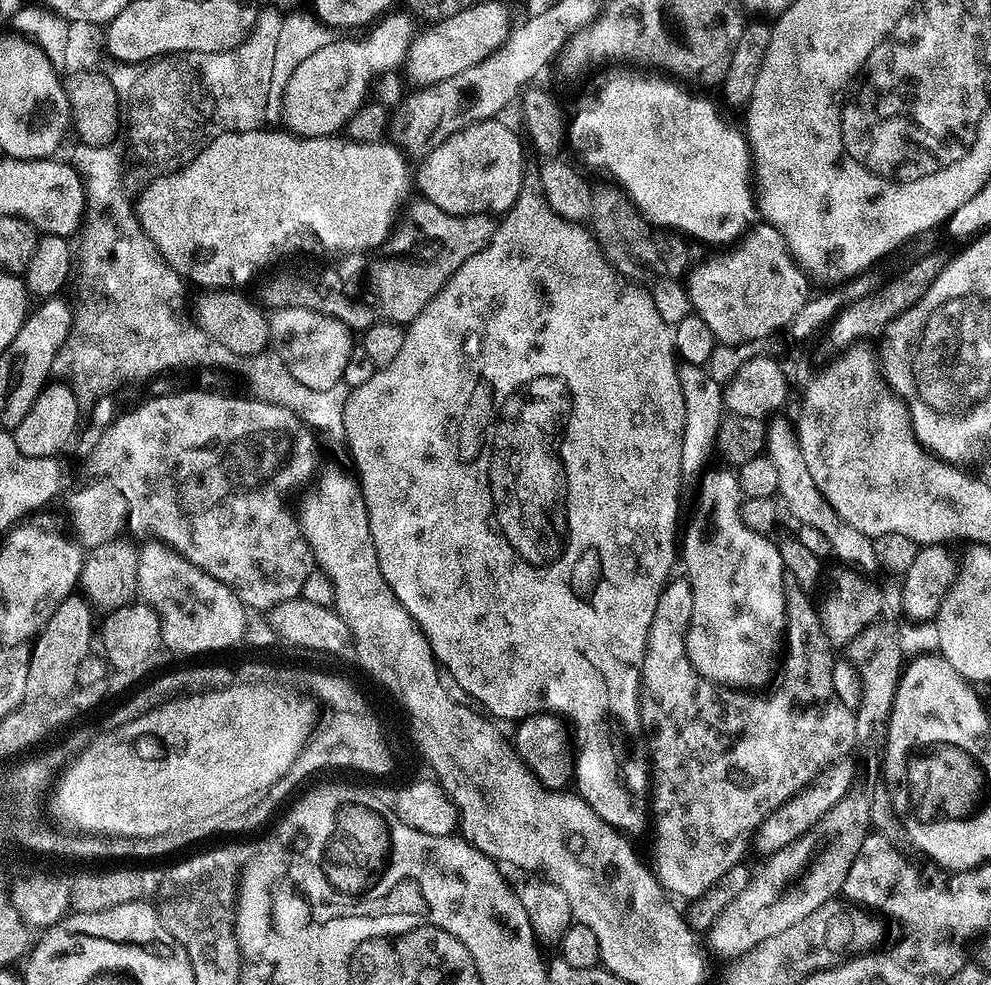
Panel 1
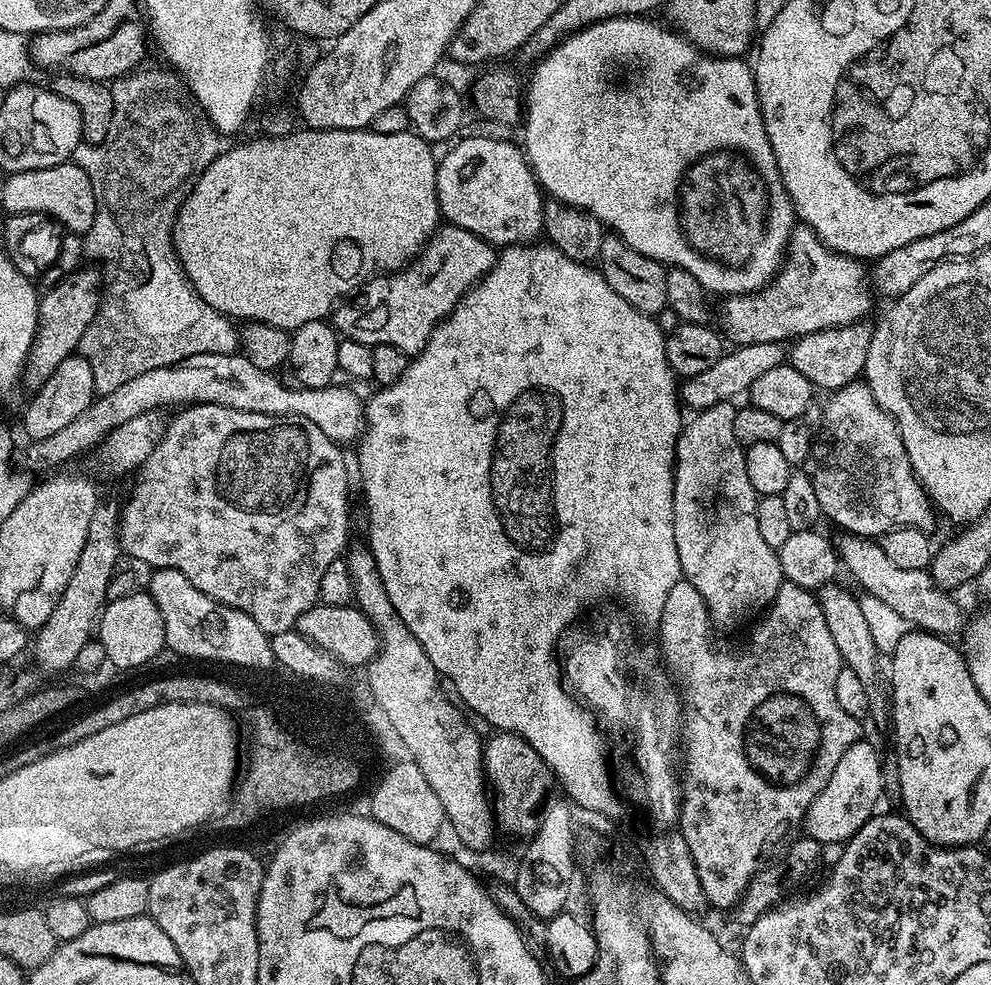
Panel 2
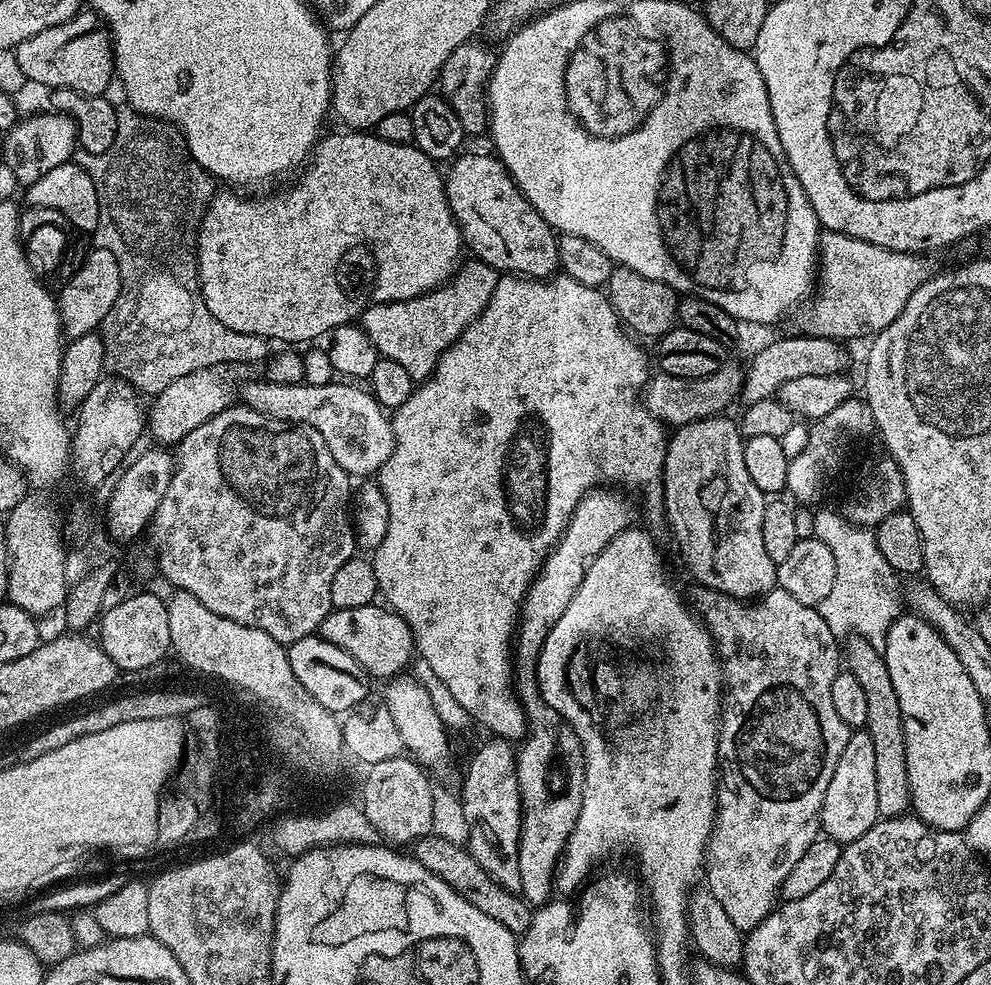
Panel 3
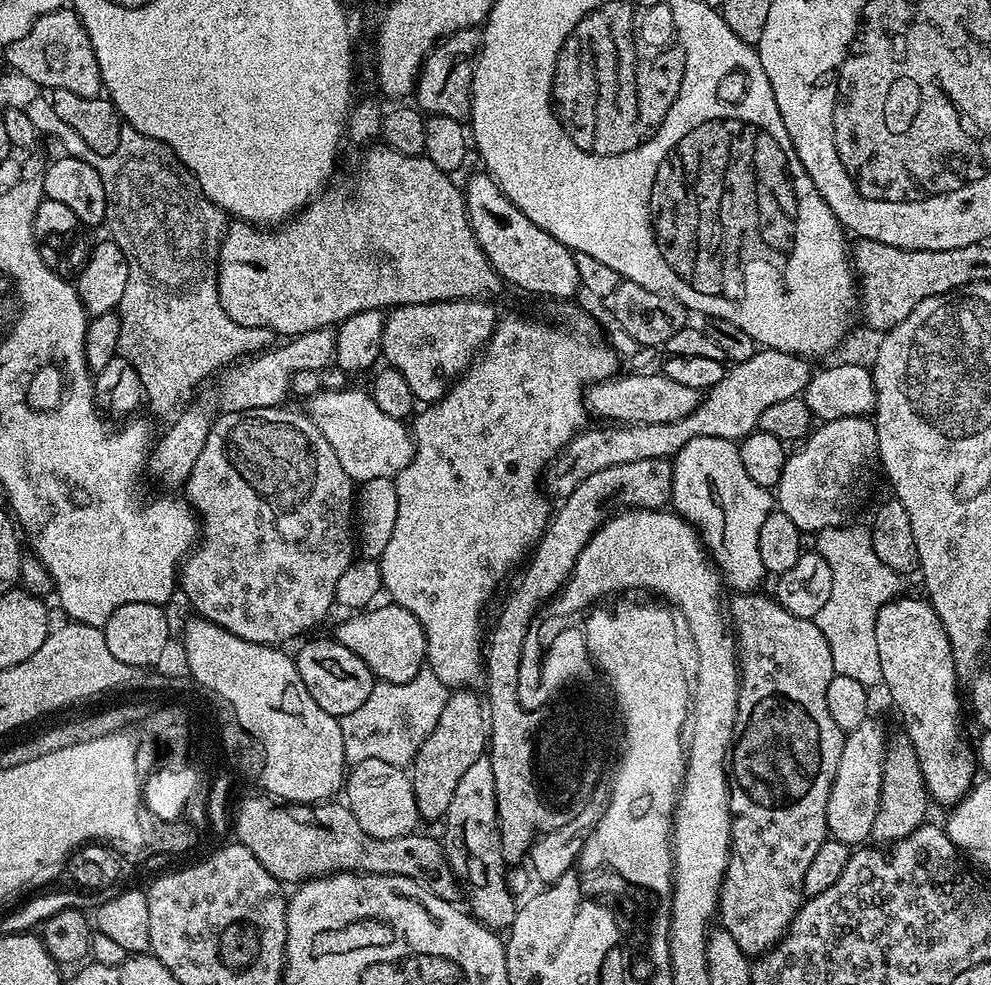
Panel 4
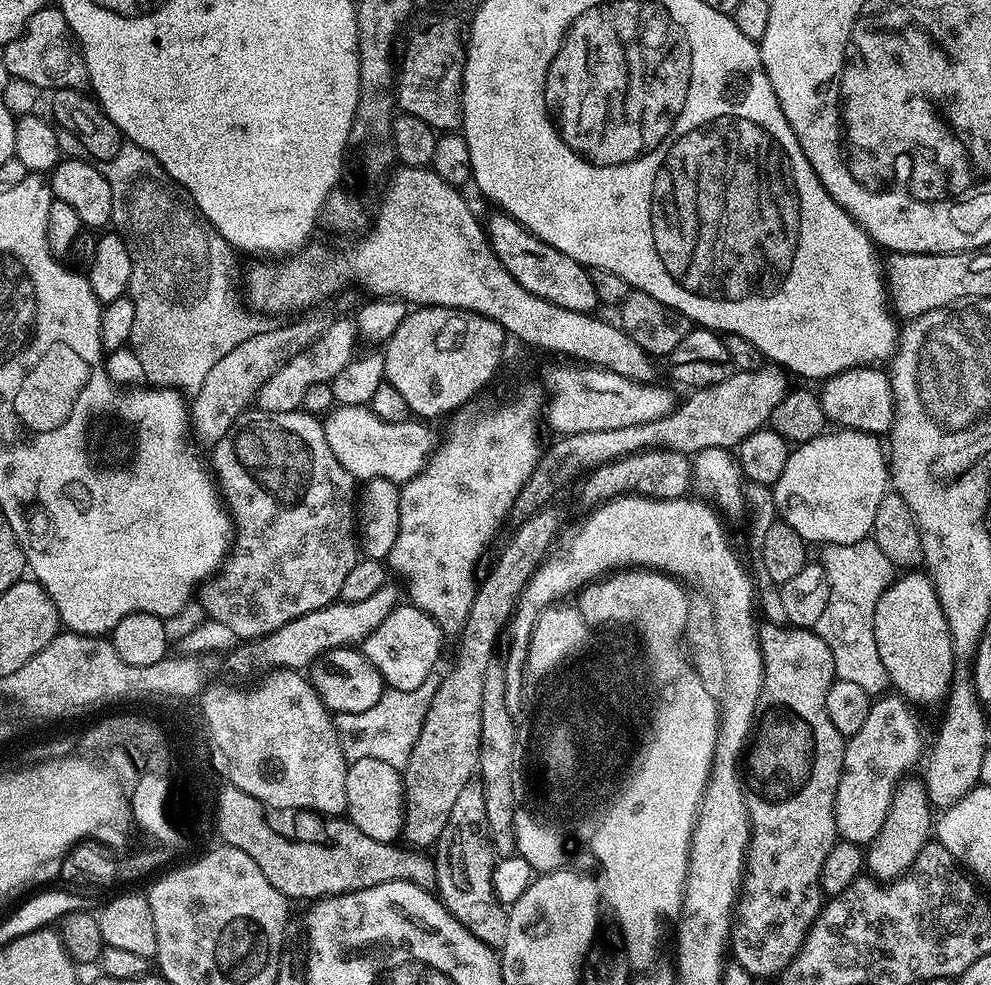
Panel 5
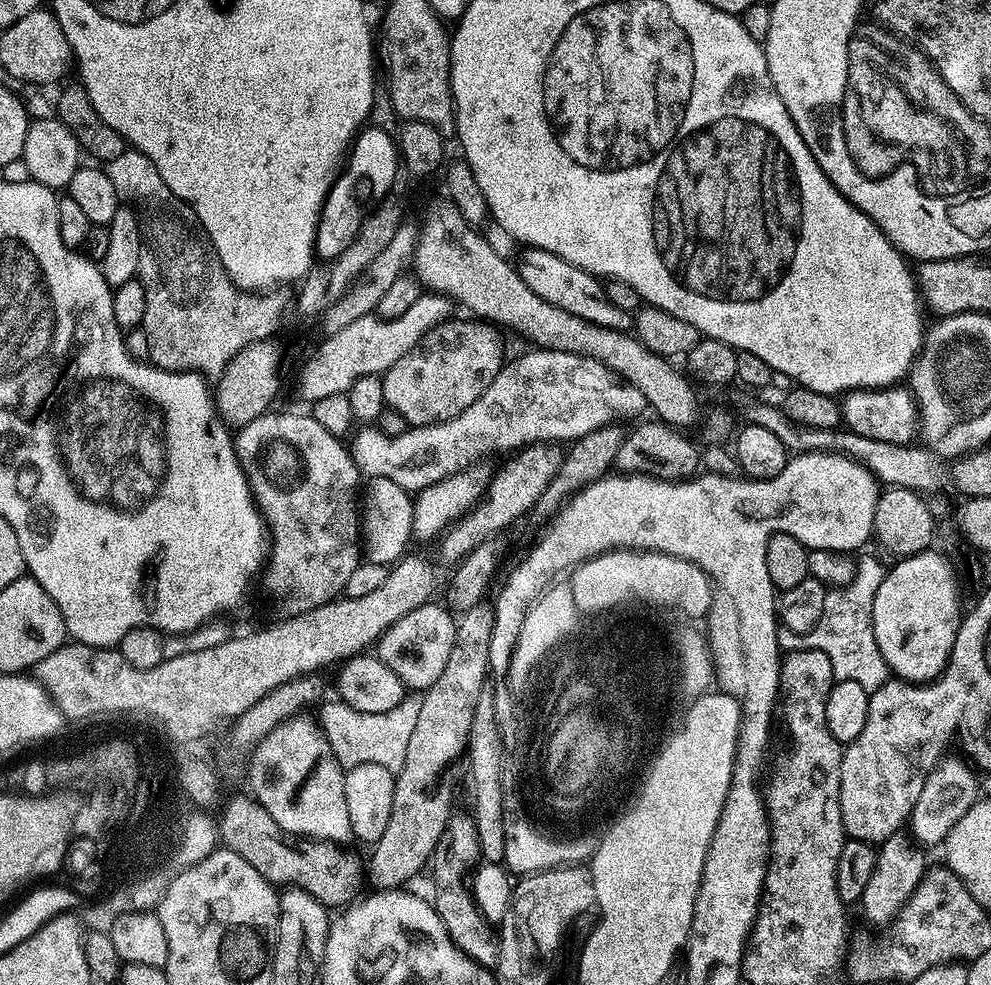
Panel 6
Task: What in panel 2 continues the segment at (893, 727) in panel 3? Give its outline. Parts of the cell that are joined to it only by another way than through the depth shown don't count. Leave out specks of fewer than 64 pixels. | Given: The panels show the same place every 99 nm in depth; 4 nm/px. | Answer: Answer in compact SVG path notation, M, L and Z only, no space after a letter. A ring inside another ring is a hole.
M831 582L819 589L818 599L822 606L822 614L826 614L826 626L830 626L830 635L834 638L834 646L838 646L843 667L854 670L858 674L858 679L862 681L862 686L866 686L866 698L870 698L868 716L876 724L887 725L890 720L890 696L880 685L880 660L882 654L874 646L874 638L870 634L870 622L862 614L857 595L847 592L844 588L839 588L836 582Z

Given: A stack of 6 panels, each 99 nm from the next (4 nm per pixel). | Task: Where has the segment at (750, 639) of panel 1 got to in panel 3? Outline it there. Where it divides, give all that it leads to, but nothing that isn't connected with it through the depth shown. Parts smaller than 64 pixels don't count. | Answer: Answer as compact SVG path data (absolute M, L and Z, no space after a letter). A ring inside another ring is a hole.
M727 415L709 416L698 422L681 425L675 432L673 437L669 439L666 458L664 459L664 472L662 481L664 482L664 510L666 513L666 521L672 527L672 532L676 535L676 540L680 543L680 552L684 555L684 560L688 563L690 571L696 575L695 579L703 584L705 588L713 588L727 596L733 596L735 600L745 602L751 601L753 598L765 596L771 588L777 587L776 583L776 567L774 561L770 558L770 554L766 554L766 546L762 543L762 514L764 513L764 505L766 503L766 494L762 490L758 490L758 486L751 481L750 474L747 473L746 462L743 461L744 438L740 434L739 425L735 419L726 418Z

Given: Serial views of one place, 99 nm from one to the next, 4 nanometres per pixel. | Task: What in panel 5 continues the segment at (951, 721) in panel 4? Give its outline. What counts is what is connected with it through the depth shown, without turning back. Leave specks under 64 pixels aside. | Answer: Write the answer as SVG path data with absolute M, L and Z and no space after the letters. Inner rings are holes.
M908 570L901 576L904 576L901 580L900 577L893 579L890 587L884 589L874 610L874 642L878 642L878 655L882 658L882 666L886 666L891 687L905 700L917 705L924 704L927 700L943 701L948 695L954 675L952 635L946 614L940 605L931 576L920 570Z

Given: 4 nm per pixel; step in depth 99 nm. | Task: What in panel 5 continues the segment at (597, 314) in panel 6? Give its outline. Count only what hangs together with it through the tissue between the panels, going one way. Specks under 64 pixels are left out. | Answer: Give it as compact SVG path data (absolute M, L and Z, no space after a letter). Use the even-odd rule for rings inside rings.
M503 214L495 215L486 220L488 241L492 243L494 254L502 262L502 266L510 270L510 278L514 278L514 282L526 286L530 294L538 294L538 298L554 306L589 314L597 311L598 301L589 269L574 258L562 254L562 250L533 236L527 228L523 228L512 217Z

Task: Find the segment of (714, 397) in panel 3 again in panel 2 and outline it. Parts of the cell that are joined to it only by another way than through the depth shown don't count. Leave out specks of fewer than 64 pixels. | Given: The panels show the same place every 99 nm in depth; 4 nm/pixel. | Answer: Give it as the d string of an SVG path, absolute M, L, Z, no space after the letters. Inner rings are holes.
M754 342L753 344L742 344L733 347L731 350L725 351L722 358L718 358L718 362L714 362L714 366L710 366L710 370L702 370L702 374L694 374L687 377L679 385L678 395L685 409L694 408L692 410L701 410L714 406L715 403L735 401L736 396L740 396L751 389L754 382L758 382L758 378L762 378L762 374L766 374L766 370L774 370L774 366L785 363L789 359L789 349L784 344L778 342Z

